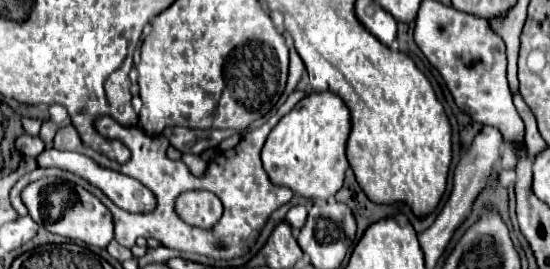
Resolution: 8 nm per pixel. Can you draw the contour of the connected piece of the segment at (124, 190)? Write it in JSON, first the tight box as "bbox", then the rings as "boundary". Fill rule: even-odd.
{"bbox":[36,148,156,212],"boundary":[[[52,148],[52,150],[44,150],[36,160],[38,160],[38,166],[42,166],[42,168],[62,168],[62,170],[68,170],[68,172],[74,172],[74,174],[82,176],[90,184],[98,186],[116,206],[120,206],[120,208],[124,208],[128,212],[150,212],[154,208],[154,204],[156,204],[156,198],[150,194],[150,190],[146,190],[144,186],[140,186],[138,180],[130,180],[128,176],[122,176],[120,172],[106,170],[106,168],[94,164],[90,158],[86,158],[82,154],[60,152],[60,150]]]}

